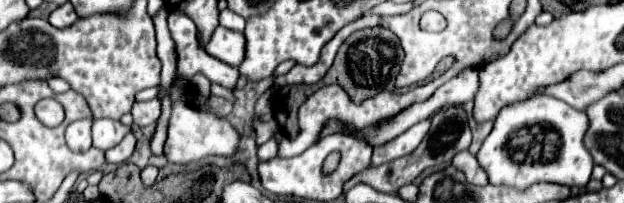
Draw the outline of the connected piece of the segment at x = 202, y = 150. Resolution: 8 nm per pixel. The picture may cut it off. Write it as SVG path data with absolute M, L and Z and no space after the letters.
M177 100L172 104L172 116L168 126L168 138L164 144L164 156L174 164L190 164L198 162L206 156L228 156L232 158L240 146L240 132L228 122L220 120L202 110L190 108L185 100Z

